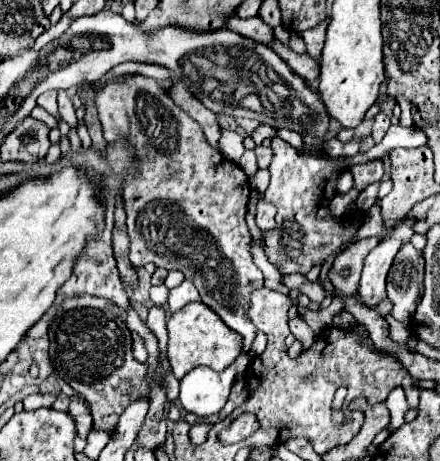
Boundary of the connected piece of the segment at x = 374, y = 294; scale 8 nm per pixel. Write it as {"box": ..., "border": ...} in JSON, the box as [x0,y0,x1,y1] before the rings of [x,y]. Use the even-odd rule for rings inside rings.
{"box":[358,220,414,308],"border":[[[404,220],[404,224],[392,228],[390,236],[366,256],[358,286],[358,298],[362,306],[374,308],[386,298],[386,274],[400,246],[412,238],[412,224],[414,220]]]}

